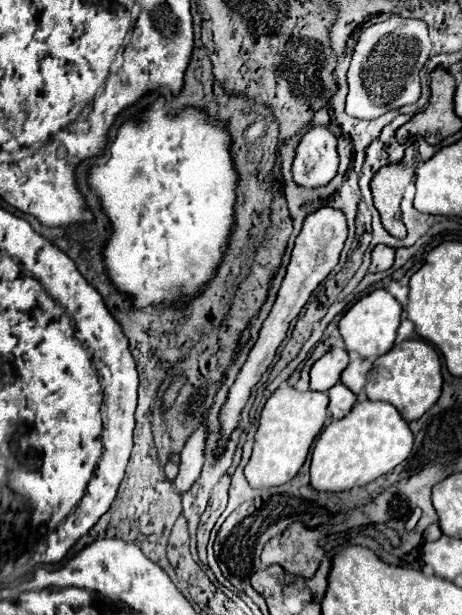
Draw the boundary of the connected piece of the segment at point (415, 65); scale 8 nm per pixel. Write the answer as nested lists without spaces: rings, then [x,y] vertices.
[[[391,16],[389,20],[363,30],[347,72],[347,114],[359,120],[373,120],[389,110],[415,104],[421,96],[419,72],[429,58],[429,50],[431,40],[427,24],[415,18]]]

